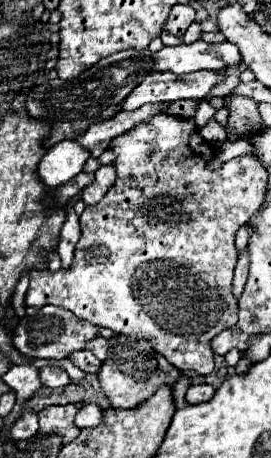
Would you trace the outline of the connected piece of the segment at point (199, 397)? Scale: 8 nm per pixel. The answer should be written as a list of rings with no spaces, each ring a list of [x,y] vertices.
[[[196,384],[190,386],[186,392],[186,402],[188,404],[202,404],[208,402],[214,396],[214,388],[210,384]]]

